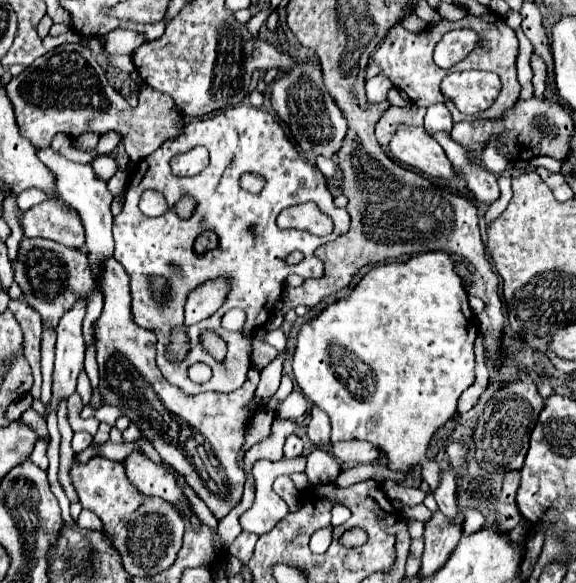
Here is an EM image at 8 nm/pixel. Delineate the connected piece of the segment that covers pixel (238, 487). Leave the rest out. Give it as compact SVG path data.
M107 260L105 270L101 276L101 290L105 296L105 308L101 318L95 324L95 338L97 338L97 364L99 364L99 390L107 404L119 406L125 416L141 428L145 438L153 444L159 456L169 462L177 474L181 474L195 490L195 494L207 504L217 520L225 518L243 496L245 476L243 470L237 466L237 454L243 444L245 428L253 416L253 412L245 410L245 404L253 398L255 388L259 384L259 372L251 370L247 382L229 394L219 392L203 392L197 396L185 396L177 386L171 386L155 364L155 334L151 330L143 330L133 322L131 316L131 294L129 294L129 276L117 260Z

